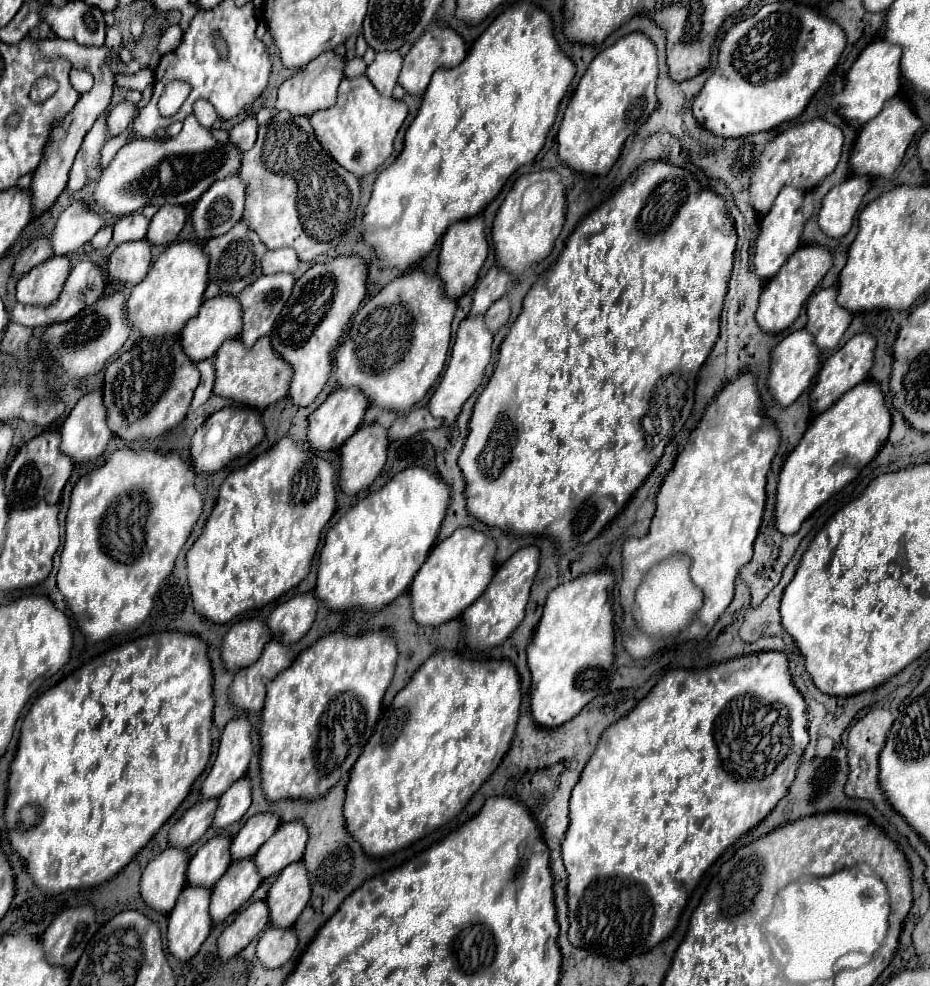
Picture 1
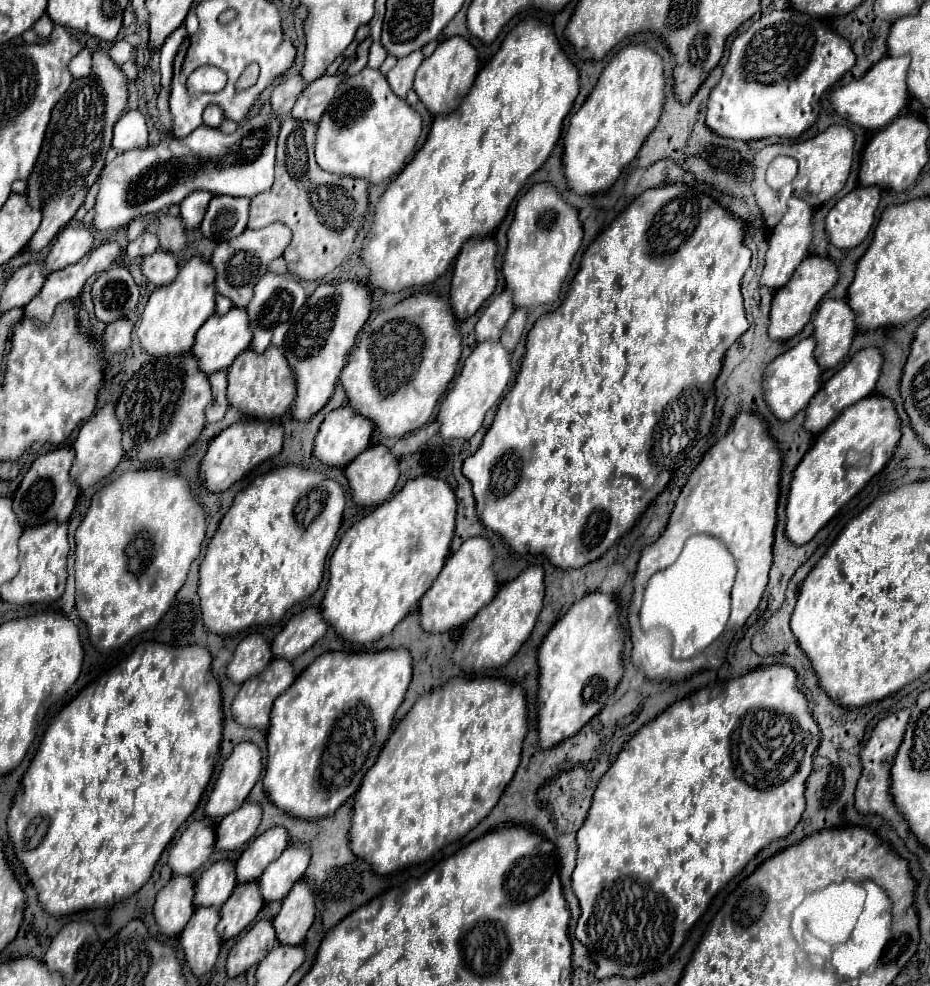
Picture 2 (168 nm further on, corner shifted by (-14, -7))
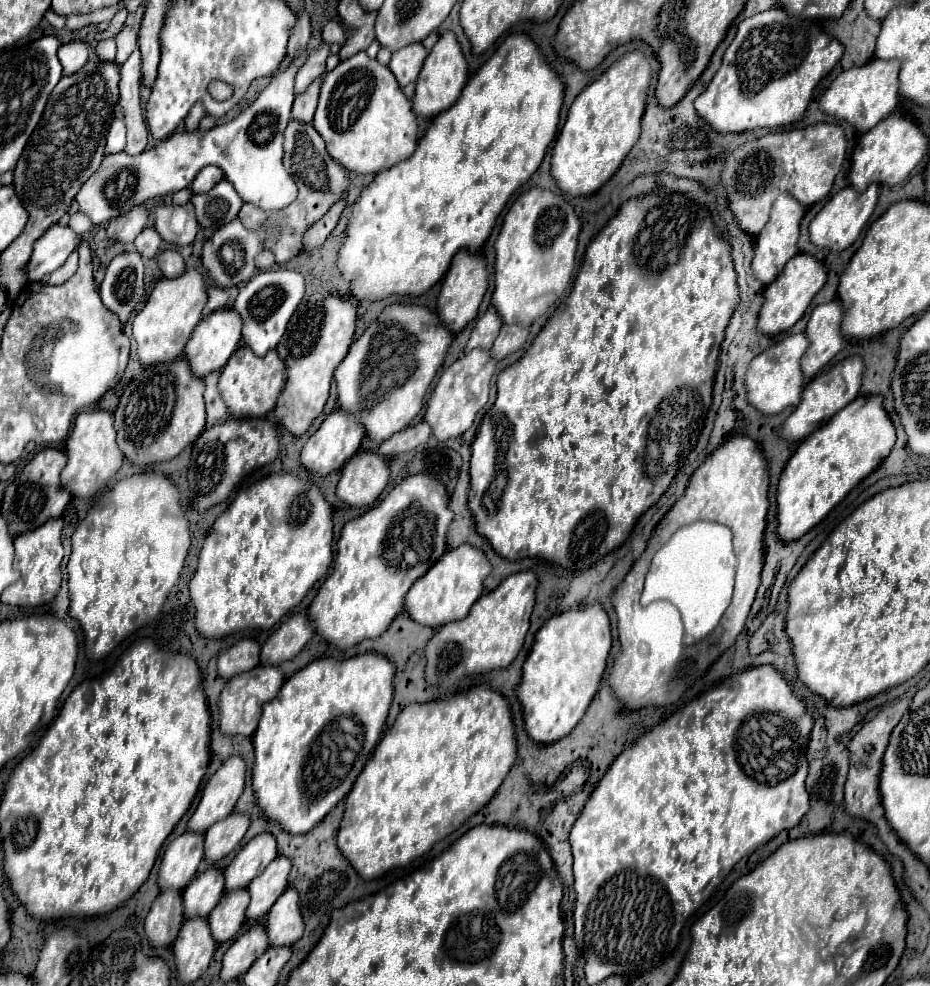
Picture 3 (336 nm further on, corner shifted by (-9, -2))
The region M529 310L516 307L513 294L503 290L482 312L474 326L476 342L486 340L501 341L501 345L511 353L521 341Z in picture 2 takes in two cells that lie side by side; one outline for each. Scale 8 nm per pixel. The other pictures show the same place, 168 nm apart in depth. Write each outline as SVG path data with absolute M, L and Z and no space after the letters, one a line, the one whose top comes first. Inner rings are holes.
M509 289L503 290L494 300L491 300L474 326L476 342L500 341L505 324L515 308L513 294Z
M516 307L515 311L511 313L508 322L505 324L500 341L501 345L503 345L510 354L514 352L514 348L521 341L528 313L528 309Z

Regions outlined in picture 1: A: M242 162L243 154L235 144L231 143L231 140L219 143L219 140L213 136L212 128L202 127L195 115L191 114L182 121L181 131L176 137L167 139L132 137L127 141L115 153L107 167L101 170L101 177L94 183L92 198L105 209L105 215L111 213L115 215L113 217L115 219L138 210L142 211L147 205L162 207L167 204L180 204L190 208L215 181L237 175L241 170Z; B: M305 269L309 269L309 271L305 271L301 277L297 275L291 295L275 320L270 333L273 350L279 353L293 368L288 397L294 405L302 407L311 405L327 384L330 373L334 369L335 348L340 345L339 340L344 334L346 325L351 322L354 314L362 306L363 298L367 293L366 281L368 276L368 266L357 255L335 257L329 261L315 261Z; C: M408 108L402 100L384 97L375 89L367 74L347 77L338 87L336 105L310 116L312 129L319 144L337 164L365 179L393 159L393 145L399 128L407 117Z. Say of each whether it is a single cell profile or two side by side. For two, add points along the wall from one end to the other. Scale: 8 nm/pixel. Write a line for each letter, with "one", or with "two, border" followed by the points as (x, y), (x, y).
A: one
B: one
C: one

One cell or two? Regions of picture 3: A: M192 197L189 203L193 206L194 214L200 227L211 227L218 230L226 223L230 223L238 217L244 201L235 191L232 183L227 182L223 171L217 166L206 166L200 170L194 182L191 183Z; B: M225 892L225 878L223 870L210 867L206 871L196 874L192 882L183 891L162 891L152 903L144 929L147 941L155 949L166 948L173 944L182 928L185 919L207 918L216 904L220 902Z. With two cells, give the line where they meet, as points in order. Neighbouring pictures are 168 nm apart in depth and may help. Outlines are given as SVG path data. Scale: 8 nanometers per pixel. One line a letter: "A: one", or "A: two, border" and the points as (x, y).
A: two, border (224, 179), (206, 191), (193, 194)
B: two, border (181, 892), (182, 906), (184, 919)

